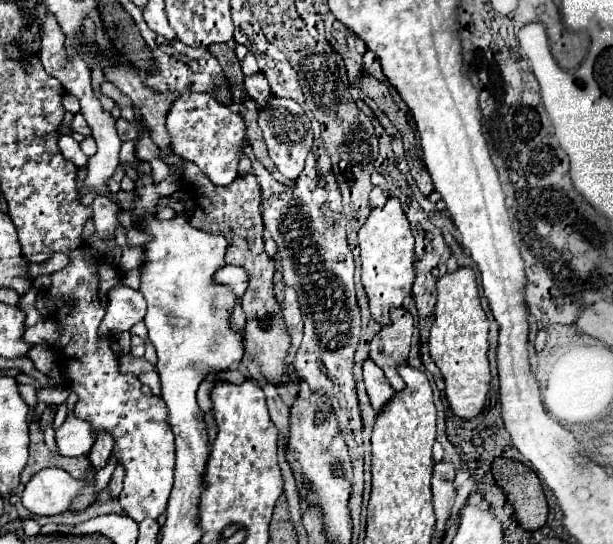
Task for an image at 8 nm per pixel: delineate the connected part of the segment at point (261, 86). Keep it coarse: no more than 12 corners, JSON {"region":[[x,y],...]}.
{"region":[[262,72],[246,76],[244,88],[258,106],[270,96]]}

